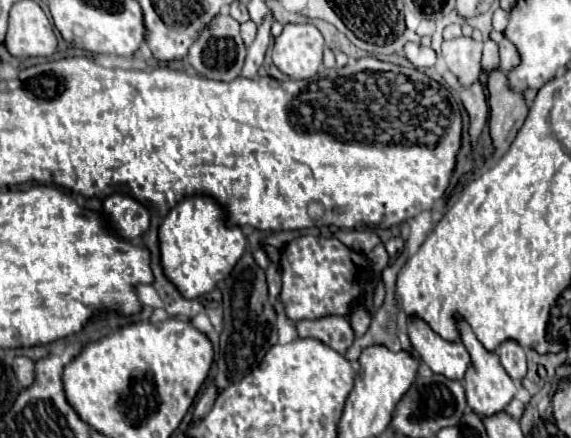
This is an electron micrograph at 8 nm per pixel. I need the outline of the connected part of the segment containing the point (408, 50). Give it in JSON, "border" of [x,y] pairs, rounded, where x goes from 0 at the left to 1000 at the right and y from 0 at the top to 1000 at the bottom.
{"border":[[[711,98],[708,103],[708,126],[732,158],[739,158],[739,153],[760,153],[764,148],[764,135],[767,135],[767,126],[760,121],[757,107],[743,107],[736,98]]]}

